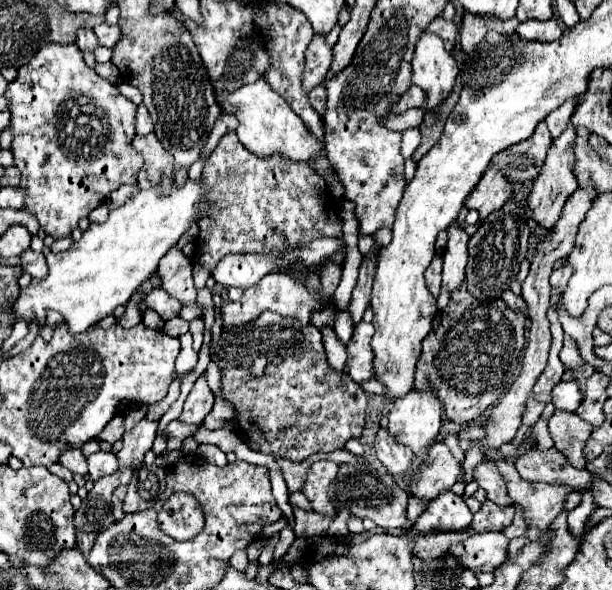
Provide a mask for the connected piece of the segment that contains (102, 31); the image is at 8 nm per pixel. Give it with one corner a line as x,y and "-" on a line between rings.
105,22
99,24
99,26
95,26
93,32
95,32
95,36
99,38
99,44
101,44
101,46
107,46
107,48
113,48
113,46
117,44
119,36
121,36
119,26
109,26
109,24
105,24

